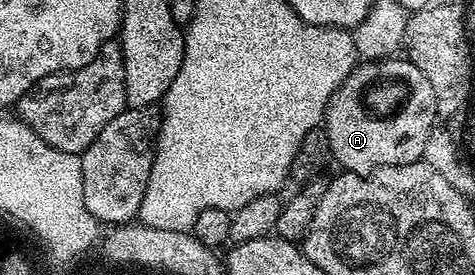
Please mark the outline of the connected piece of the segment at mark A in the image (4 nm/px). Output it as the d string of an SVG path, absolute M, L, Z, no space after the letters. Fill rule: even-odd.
M371 61L360 62L354 67L349 77L345 77L345 81L339 84L339 88L335 90L333 97L327 103L327 111L322 121L327 144L331 150L331 159L339 162L344 172L353 175L370 175L378 167L383 167L383 161L393 159L385 155L385 149L389 147L381 147L387 133L383 125L369 121L359 109L359 87L367 73L371 73Z

